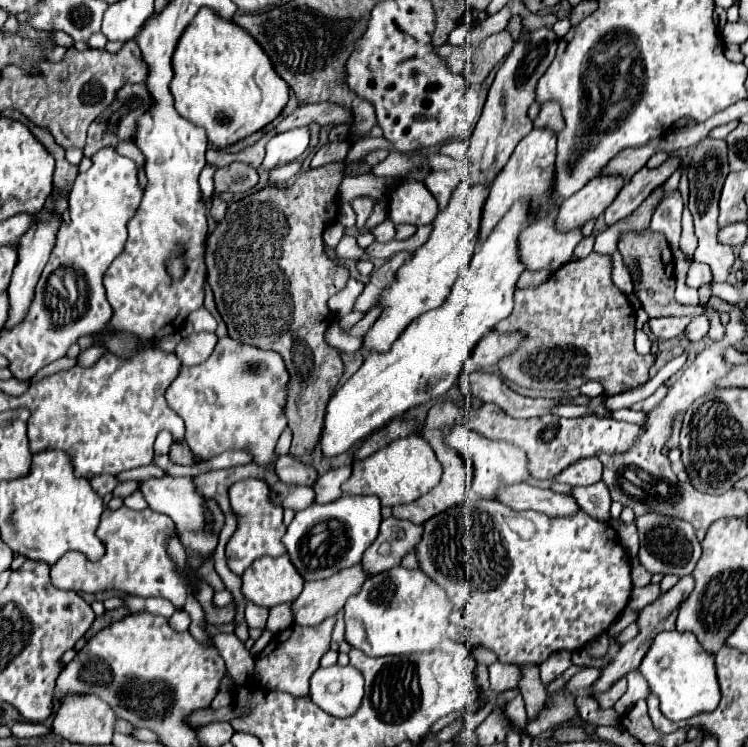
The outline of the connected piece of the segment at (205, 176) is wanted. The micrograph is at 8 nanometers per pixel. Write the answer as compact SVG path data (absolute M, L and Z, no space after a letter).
M205 166L205 170L201 172L201 200L209 202L209 198L213 196L213 166Z

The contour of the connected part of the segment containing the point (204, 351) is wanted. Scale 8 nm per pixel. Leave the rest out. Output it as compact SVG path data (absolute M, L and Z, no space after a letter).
M211 332L185 336L175 346L175 356L181 360L183 366L195 366L195 364L201 364L205 358L209 358L215 344L217 344L217 336Z

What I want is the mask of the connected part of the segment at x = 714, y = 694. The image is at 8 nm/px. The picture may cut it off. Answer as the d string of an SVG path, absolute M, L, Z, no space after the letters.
M661 632L653 640L639 670L649 682L651 692L659 696L663 716L673 722L687 720L703 712L713 712L719 706L721 692L715 674L715 656L705 652L697 638L689 632Z

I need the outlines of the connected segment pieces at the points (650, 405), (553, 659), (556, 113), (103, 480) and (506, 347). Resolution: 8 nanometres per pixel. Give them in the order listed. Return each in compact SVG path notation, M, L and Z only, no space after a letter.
M661 386L661 388L657 388L649 398L645 398L645 400L637 402L633 408L635 408L635 410L643 410L643 412L653 410L653 408L655 408L663 398L665 398L665 394L667 394L667 388L665 388L665 386Z
M555 652L553 656L549 656L549 660L545 660L545 664L539 666L541 668L541 682L547 686L557 676L561 676L569 666L571 666L571 654L569 652Z
M543 102L541 104L541 110L539 110L539 116L537 116L537 120L533 122L533 126L535 128L553 128L555 132L559 132L561 130L561 124L563 124L563 120L561 120L561 110L559 110L559 104L557 102Z
M97 476L91 480L91 486L95 488L95 492L99 496L105 496L109 492L113 492L113 488L119 484L119 480L115 480L115 476Z
M489 332L479 340L477 348L473 348L471 360L475 362L477 368L493 366L493 364L497 364L497 360L501 356L505 356L507 352L513 352L517 348L517 344L521 342L521 338L523 338L521 332L513 332L513 334Z

